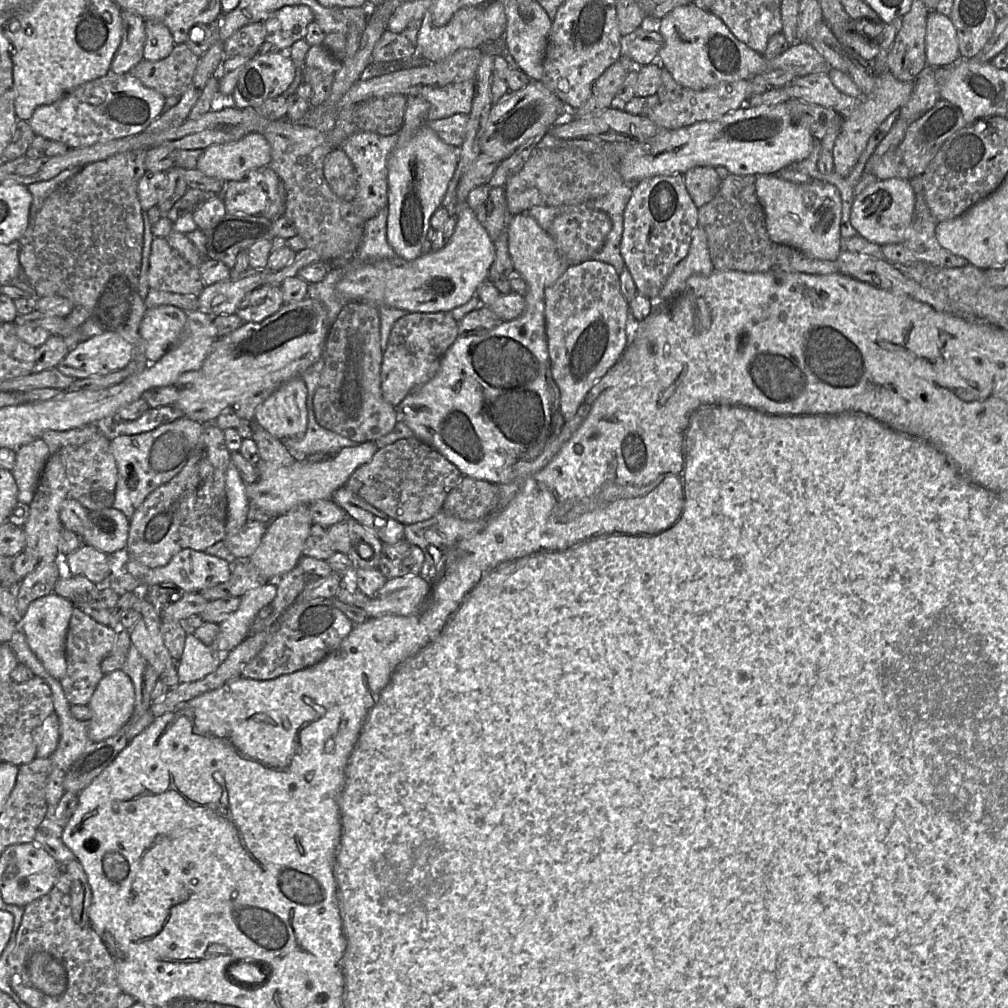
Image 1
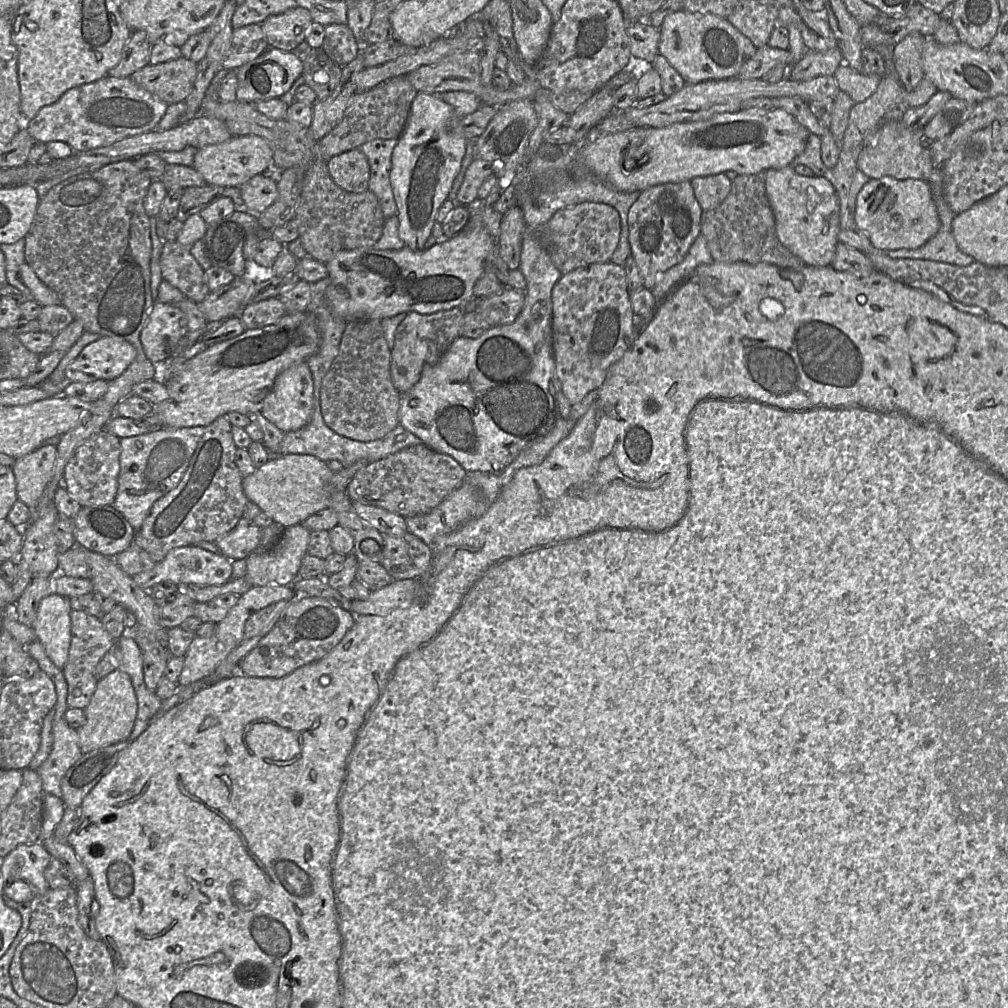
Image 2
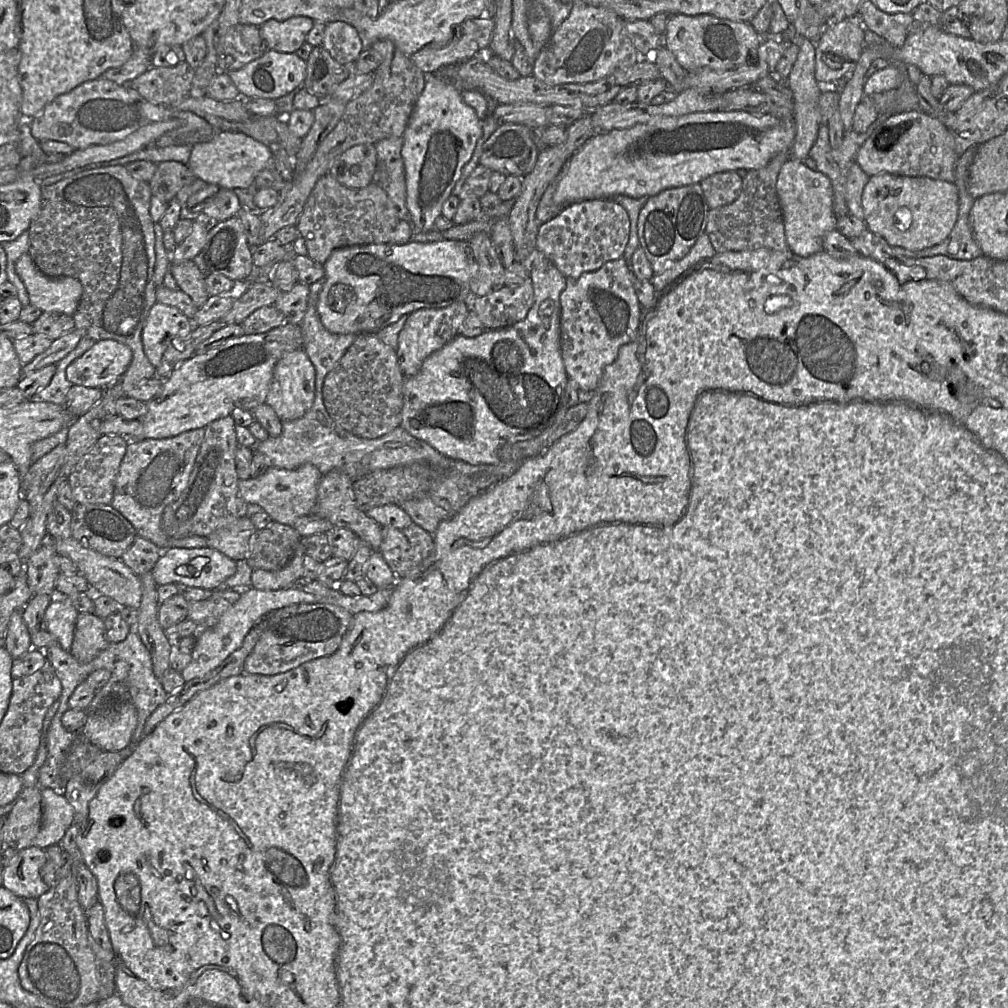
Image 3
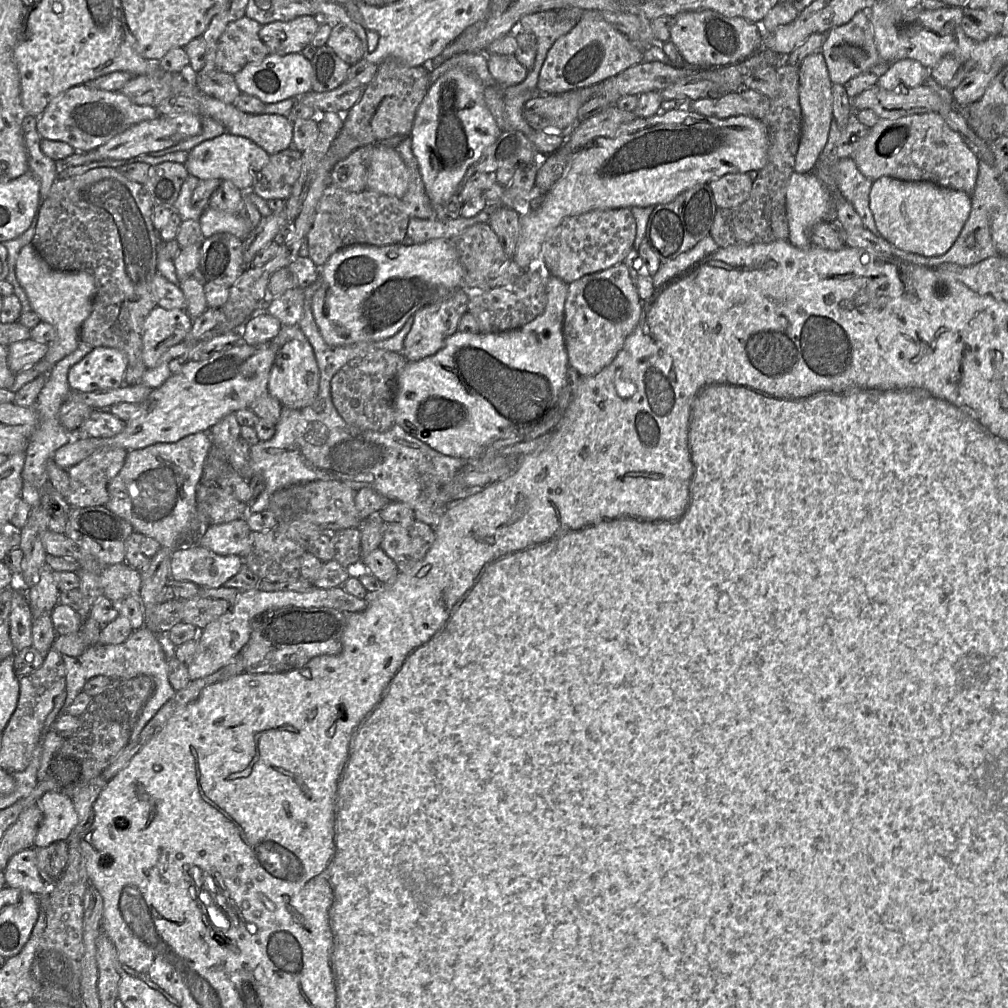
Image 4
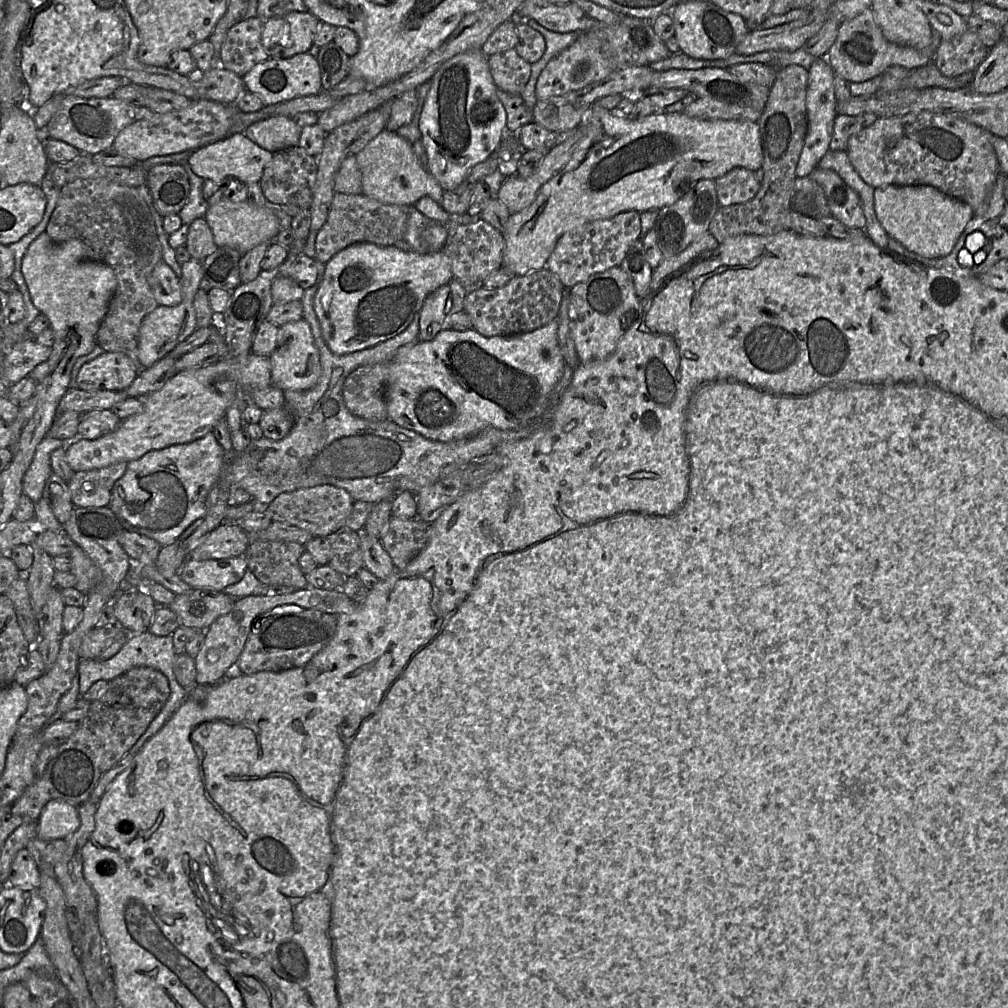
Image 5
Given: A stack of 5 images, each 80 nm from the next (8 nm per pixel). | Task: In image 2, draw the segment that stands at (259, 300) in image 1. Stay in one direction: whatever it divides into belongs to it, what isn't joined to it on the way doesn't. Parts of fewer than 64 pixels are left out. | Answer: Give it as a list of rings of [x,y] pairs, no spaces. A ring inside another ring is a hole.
[[[273,297],[247,304],[238,317],[245,329],[257,329],[277,323],[285,313],[283,303],[278,297]]]

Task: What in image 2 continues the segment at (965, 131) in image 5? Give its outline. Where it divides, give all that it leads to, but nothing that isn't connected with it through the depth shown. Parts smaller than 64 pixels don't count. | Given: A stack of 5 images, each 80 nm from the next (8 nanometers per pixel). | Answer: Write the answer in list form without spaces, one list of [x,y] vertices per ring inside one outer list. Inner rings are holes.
[[[900,120],[888,121],[869,133],[862,142],[857,167],[871,179],[892,176],[897,179],[927,180],[934,170],[930,151],[923,146],[923,128],[910,129]]]

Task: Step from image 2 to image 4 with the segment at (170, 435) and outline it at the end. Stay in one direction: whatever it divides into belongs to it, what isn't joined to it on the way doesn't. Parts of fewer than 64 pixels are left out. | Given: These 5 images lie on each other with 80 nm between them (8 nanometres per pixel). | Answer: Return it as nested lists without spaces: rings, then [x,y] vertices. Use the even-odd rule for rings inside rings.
[[[198,432],[174,443],[128,451],[122,469],[108,485],[109,501],[105,506],[127,521],[134,532],[153,538],[161,547],[198,545],[200,537],[191,530],[191,521],[196,512],[197,485],[211,447],[210,433]]]

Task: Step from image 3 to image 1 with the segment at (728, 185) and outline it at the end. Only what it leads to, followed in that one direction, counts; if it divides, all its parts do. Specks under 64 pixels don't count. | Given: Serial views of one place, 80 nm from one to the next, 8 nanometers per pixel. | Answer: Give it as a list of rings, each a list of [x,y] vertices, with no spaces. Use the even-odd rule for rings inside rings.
[[[698,166],[683,174],[686,189],[697,208],[710,202],[718,192],[722,180],[715,169]]]

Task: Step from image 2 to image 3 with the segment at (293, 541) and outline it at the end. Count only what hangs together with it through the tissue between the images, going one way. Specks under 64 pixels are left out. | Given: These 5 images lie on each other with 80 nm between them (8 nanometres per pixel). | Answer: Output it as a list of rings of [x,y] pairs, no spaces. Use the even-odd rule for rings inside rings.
[[[302,538],[292,559],[284,568],[276,571],[254,569],[251,574],[252,587],[259,590],[289,588],[294,581],[303,577],[303,558],[305,554],[306,549]]]

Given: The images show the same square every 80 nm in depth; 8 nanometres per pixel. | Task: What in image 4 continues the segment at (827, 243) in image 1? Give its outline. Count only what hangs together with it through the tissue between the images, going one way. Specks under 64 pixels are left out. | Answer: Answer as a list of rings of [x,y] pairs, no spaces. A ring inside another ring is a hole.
[[[792,173],[786,190],[788,241],[792,245],[800,249],[812,246],[809,232],[816,223],[827,220],[831,199],[830,189],[815,173]]]

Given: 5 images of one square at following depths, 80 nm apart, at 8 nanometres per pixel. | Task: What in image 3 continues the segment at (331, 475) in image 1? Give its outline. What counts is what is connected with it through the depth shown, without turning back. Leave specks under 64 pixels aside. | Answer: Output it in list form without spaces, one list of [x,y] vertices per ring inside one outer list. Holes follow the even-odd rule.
[[[305,463],[292,470],[271,466],[257,477],[240,479],[238,486],[240,495],[246,503],[261,506],[273,521],[293,527],[297,519],[313,515],[318,485],[322,476],[319,469],[310,463]]]

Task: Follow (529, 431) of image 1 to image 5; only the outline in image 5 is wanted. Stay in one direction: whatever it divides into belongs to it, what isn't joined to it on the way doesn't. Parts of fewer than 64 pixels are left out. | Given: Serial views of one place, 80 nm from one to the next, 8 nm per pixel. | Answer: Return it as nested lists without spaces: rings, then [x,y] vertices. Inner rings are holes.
[[[558,317],[539,329],[516,335],[486,337],[474,329],[444,330],[430,341],[400,347],[388,363],[388,419],[439,442],[465,439],[488,428],[513,430],[526,425],[544,428],[551,422],[559,402],[557,398],[556,403],[551,403],[551,392],[565,367],[558,339]]]

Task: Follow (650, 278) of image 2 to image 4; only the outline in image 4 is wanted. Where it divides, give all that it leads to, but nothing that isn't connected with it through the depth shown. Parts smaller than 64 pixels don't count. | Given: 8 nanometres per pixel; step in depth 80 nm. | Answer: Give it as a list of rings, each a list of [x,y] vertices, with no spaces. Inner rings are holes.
[[[709,183],[694,185],[672,201],[653,208],[643,240],[647,241],[661,263],[672,260],[710,234],[717,209]]]

